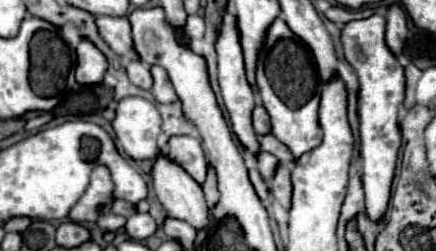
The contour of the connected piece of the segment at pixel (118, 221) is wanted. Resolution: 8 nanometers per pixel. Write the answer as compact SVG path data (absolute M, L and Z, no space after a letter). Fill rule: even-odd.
M104 214L104 216L98 220L98 226L100 226L102 230L110 230L110 232L122 228L124 224L126 224L126 218L124 218L124 216L118 216L118 214Z

